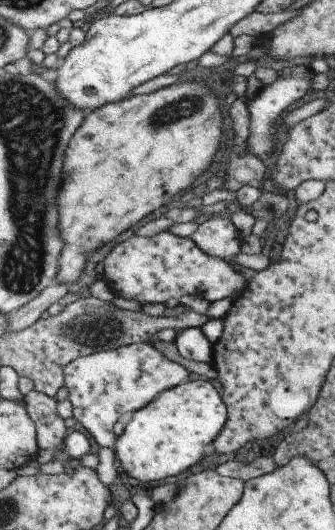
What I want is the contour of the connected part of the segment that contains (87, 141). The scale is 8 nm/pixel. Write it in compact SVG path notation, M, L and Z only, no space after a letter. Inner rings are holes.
M179 83L151 95L129 95L123 103L87 113L83 125L75 137L71 137L67 147L63 169L65 183L57 201L61 217L59 229L65 241L57 283L75 283L83 269L89 269L87 259L93 251L111 243L159 207L165 207L171 199L179 197L179 191L191 189L191 185L209 169L219 149L223 137L223 115L219 105L225 107L225 103L219 103L215 93L205 85Z

